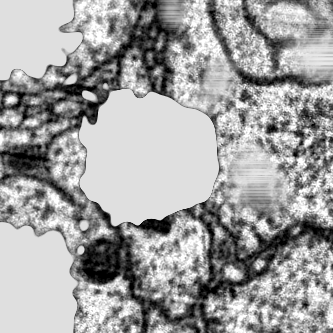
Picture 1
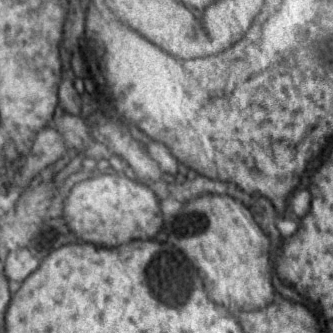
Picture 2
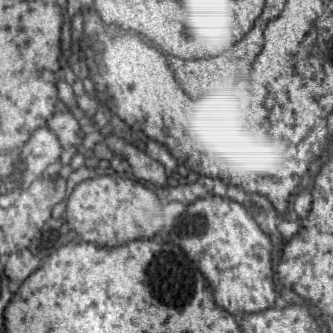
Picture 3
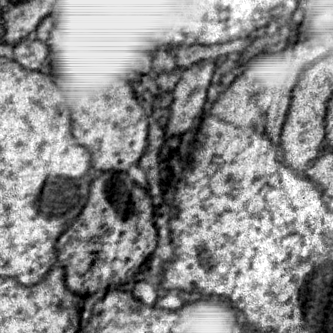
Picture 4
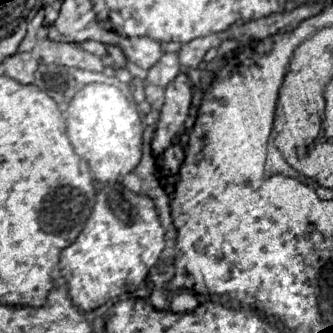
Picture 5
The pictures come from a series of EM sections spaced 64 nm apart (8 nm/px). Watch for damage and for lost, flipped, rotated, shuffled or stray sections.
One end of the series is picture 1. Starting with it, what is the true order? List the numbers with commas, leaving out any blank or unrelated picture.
1, 4, 5, 2, 3

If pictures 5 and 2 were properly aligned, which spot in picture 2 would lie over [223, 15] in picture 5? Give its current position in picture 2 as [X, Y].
[47, 57]

